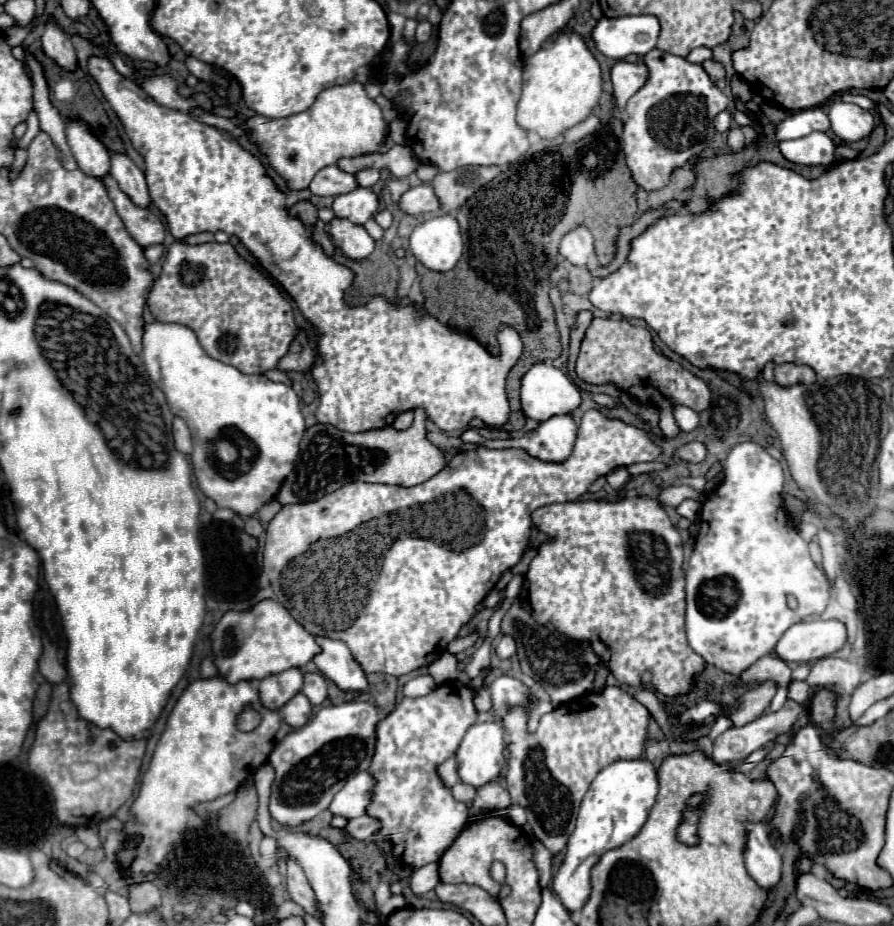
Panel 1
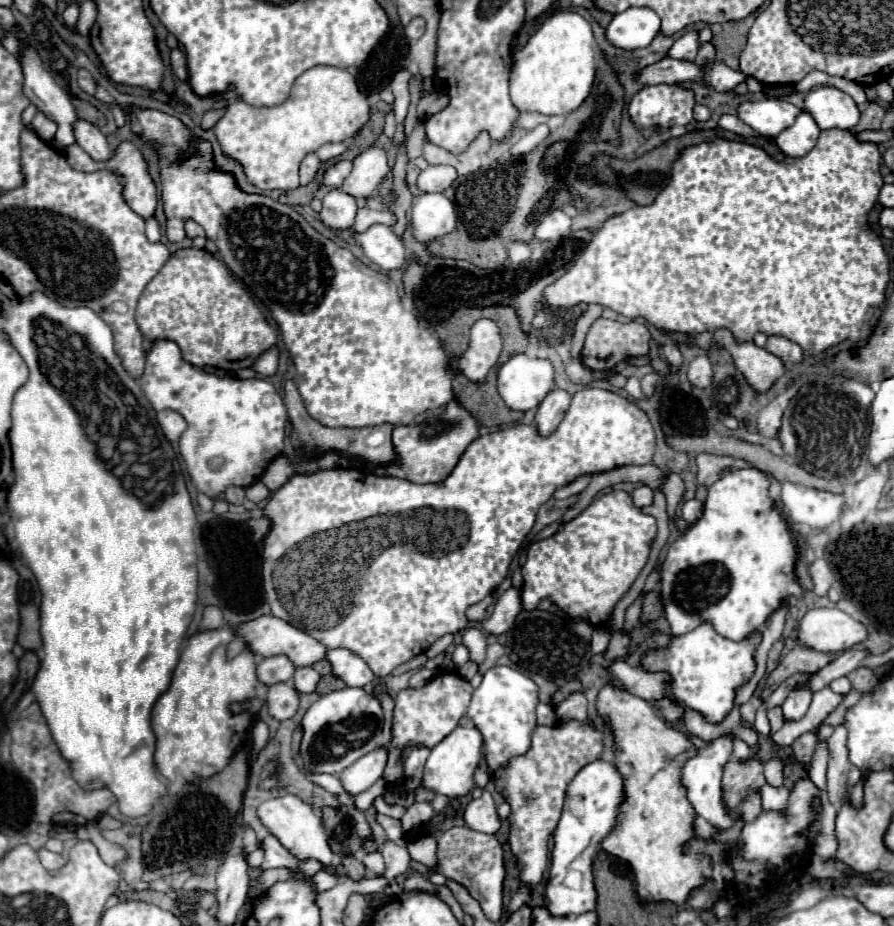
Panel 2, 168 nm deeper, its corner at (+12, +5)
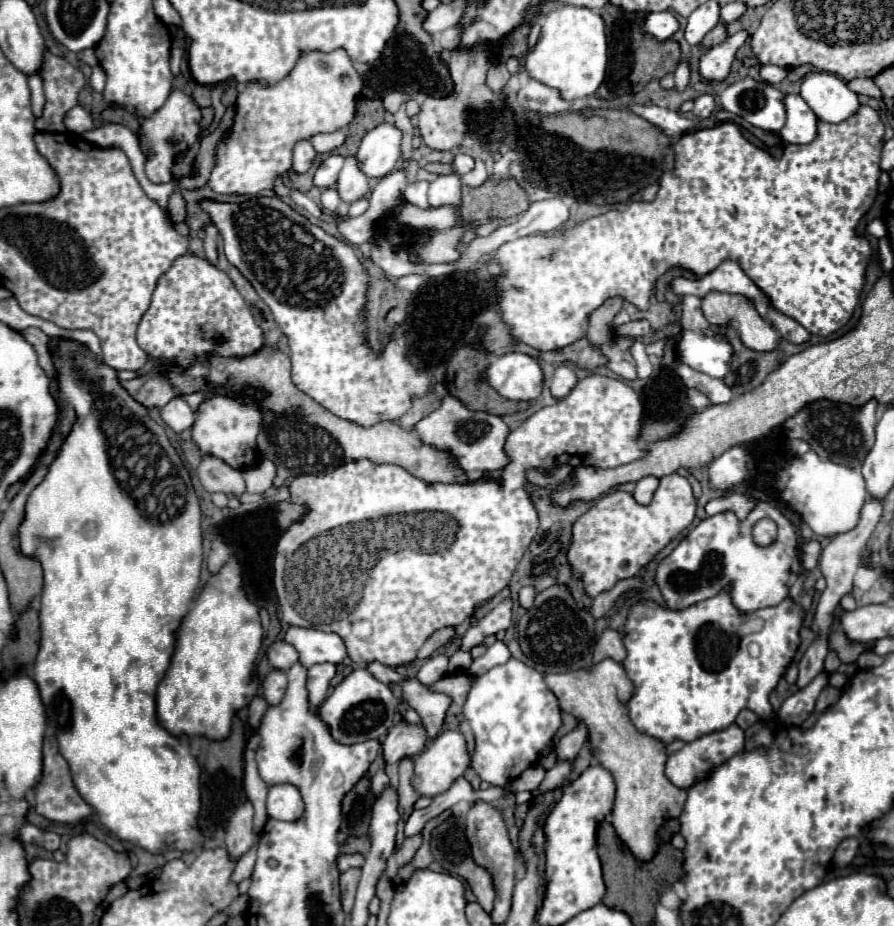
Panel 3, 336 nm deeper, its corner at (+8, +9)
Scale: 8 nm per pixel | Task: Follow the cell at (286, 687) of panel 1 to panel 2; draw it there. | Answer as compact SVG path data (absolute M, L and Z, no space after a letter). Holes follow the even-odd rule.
M271 656L271 658L263 658L257 666L257 676L263 684L271 686L277 682L287 682L291 680L295 672L295 666L291 664L291 660L287 656Z

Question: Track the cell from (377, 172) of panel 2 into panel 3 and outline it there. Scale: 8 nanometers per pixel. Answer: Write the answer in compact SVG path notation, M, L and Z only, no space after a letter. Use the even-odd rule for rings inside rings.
M379 124L367 132L355 154L367 178L383 178L395 170L401 156L401 132L393 124Z

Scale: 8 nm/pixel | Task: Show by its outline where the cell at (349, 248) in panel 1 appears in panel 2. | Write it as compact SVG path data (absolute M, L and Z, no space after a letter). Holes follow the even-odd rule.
M333 188L323 198L321 220L325 226L351 230L355 222L355 214L357 214L357 198L343 192L341 188Z

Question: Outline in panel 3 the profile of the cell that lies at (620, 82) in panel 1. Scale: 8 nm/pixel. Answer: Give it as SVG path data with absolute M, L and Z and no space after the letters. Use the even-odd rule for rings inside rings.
M739 32L735 36L729 36L723 44L707 50L701 58L699 58L699 74L703 80L707 82L721 82L729 76L733 58L737 48L745 42L747 34Z

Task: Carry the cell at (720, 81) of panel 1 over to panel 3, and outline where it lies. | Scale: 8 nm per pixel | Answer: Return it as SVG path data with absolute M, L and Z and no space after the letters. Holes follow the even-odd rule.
M717 24L705 38L703 38L703 42L701 42L701 46L703 48L713 48L713 46L719 46L719 44L723 44L725 42L725 38L727 38L727 32L725 32L725 24Z

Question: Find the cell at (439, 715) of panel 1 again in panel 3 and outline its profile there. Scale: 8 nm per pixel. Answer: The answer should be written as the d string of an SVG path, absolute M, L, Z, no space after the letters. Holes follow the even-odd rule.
M449 674L449 676L443 676L441 680L433 682L429 686L429 690L447 694L451 698L451 706L447 710L447 720L459 718L461 712L463 712L463 704L467 700L467 694L471 690L471 676L465 676L465 674Z

